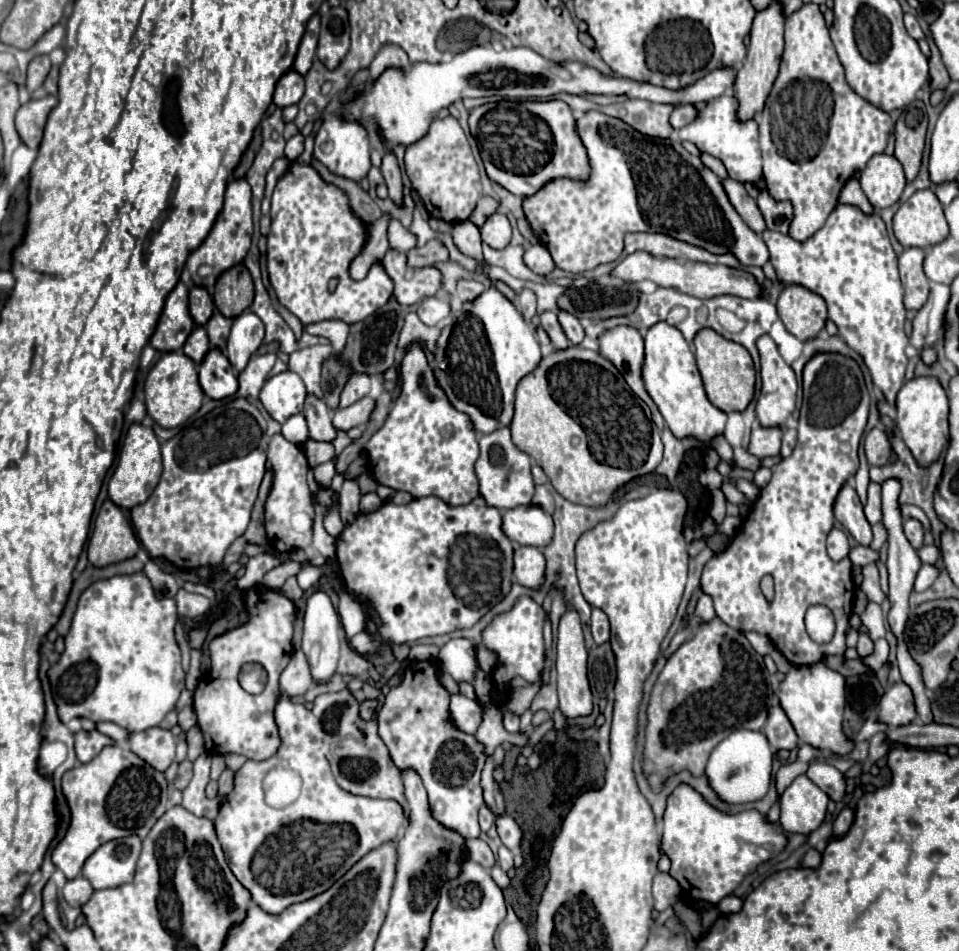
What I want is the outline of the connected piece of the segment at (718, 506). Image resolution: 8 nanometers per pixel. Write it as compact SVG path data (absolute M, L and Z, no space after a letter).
M712 490L712 512L710 516L714 518L716 524L720 524L726 516L726 498L722 494L722 490Z

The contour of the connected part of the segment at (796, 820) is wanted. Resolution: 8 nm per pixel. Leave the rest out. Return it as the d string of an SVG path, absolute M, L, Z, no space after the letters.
M806 774L788 786L780 800L780 824L790 834L810 834L826 816L828 796Z

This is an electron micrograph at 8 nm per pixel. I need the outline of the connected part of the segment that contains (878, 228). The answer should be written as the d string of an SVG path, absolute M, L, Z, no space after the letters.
M838 204L834 212L828 216L826 224L806 242L796 242L786 234L764 230L762 238L770 250L770 262L778 274L778 280L784 284L800 284L808 290L820 294L828 304L828 318L838 326L838 334L842 340L854 348L866 362L874 384L882 390L886 402L890 406L896 404L896 394L904 384L904 372L908 364L906 346L910 344L904 334L906 308L902 304L902 284L898 276L898 260L890 246L890 238L886 226L878 214L866 216L856 206Z

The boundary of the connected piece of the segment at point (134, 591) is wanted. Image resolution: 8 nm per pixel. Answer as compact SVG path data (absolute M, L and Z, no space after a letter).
M144 572L122 574L122 576L112 576L112 578L106 578L106 580L92 582L82 592L82 596L78 600L78 608L76 608L76 614L74 614L70 632L64 638L66 648L64 648L60 660L56 664L52 664L50 670L48 670L48 680L50 680L50 688L52 688L52 698L54 698L54 704L56 704L56 710L58 710L58 718L64 724L68 720L72 720L72 718L90 718L94 722L114 722L114 724L126 728L130 734L132 732L142 732L142 730L152 728L152 726L158 726L162 722L162 718L170 710L174 710L174 706L176 706L176 702L180 698L180 692L184 690L184 670L182 670L182 664L180 664L182 656L180 656L180 648L178 648L176 638L174 638L176 620L178 620L176 600L174 598L158 598L152 584L148 584L148 576L144 576Z

